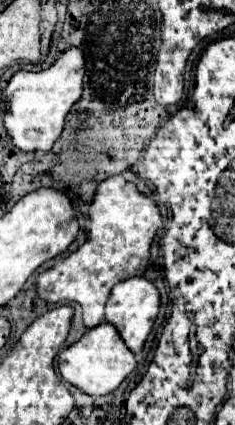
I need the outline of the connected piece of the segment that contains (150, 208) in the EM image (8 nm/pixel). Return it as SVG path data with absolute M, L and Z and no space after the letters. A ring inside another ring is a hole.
M121 175L107 177L97 185L93 203L89 207L87 241L67 259L57 261L51 269L39 273L37 295L47 303L79 303L83 309L85 327L97 327L103 323L105 301L113 285L129 277L143 275L149 261L149 247L159 225L159 209L147 195L143 195L133 183L127 183Z

